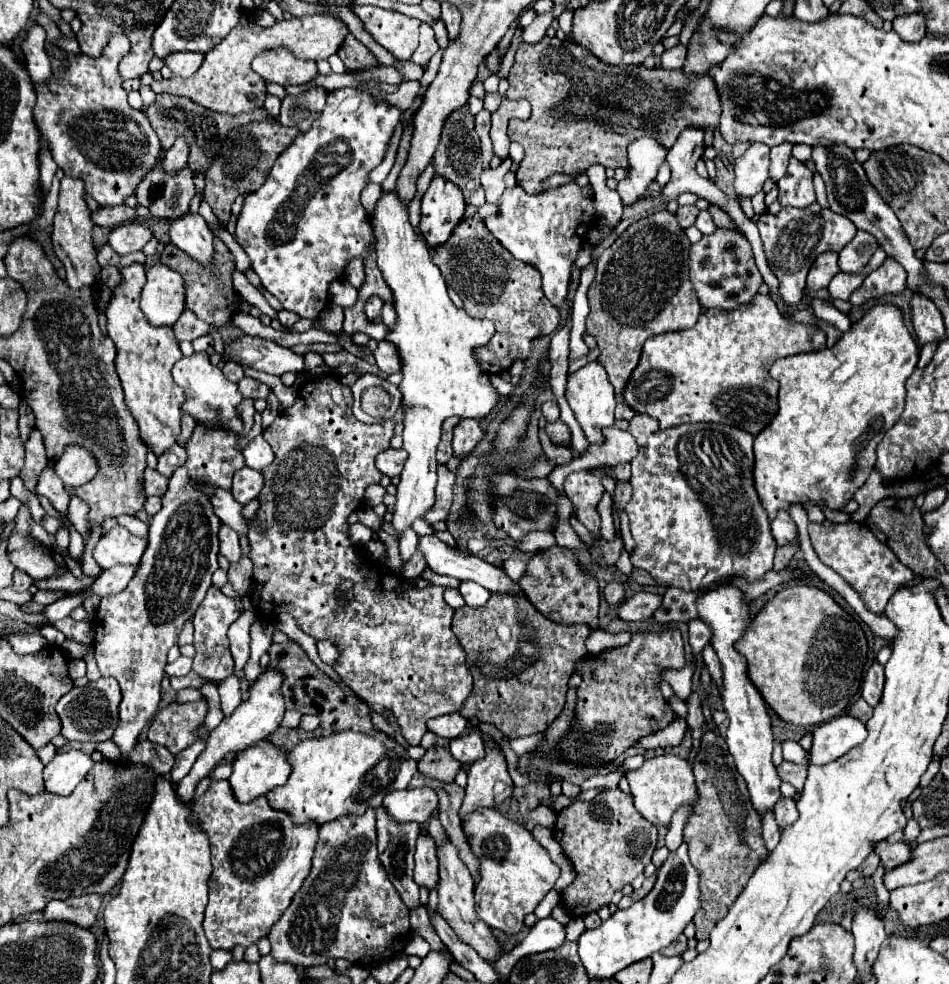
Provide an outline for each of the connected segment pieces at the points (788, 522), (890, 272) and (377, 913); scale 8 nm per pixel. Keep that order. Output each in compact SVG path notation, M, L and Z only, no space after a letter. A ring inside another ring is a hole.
M778 512L778 516L770 524L770 530L772 530L772 536L776 538L776 544L778 546L792 544L796 540L796 536L798 536L796 524L792 522L790 514L786 514L786 512Z
M886 258L884 264L868 274L864 284L850 296L850 304L860 306L870 298L880 298L884 294L900 294L906 288L906 272L904 268L892 260Z
M368 808L362 816L344 816L336 822L328 822L318 830L316 854L312 856L312 870L304 880L304 886L292 898L282 918L272 926L268 940L272 944L272 956L278 962L290 962L296 968L308 968L326 964L332 958L346 958L354 964L376 964L404 950L410 940L408 906L396 894L392 882L386 876L384 866L378 860L376 850L376 814Z

